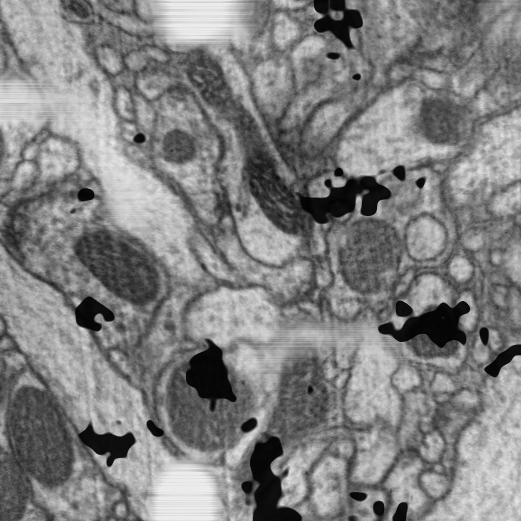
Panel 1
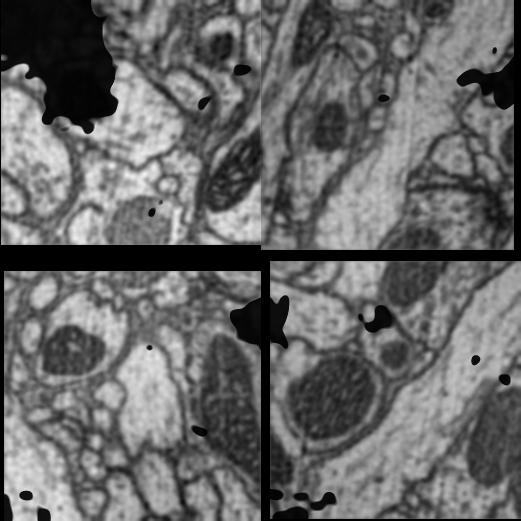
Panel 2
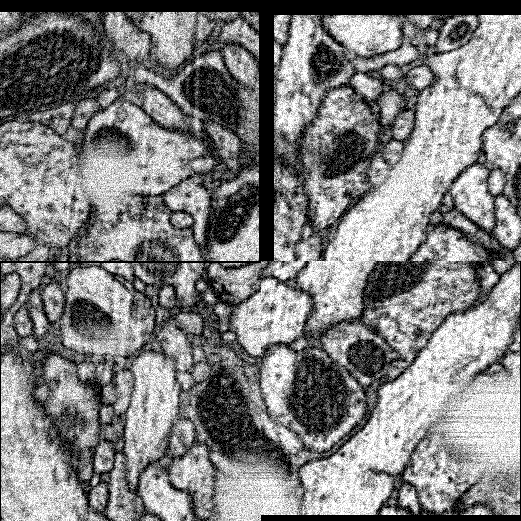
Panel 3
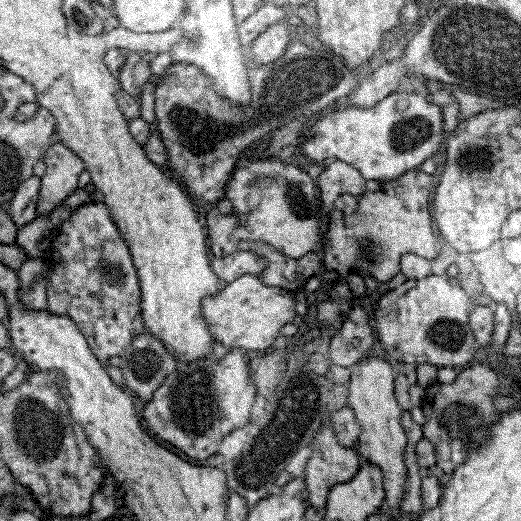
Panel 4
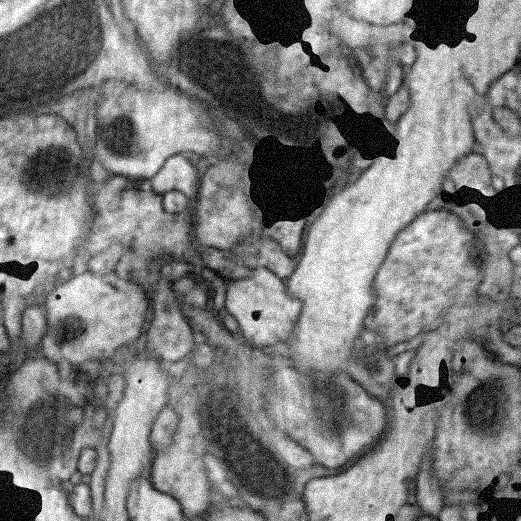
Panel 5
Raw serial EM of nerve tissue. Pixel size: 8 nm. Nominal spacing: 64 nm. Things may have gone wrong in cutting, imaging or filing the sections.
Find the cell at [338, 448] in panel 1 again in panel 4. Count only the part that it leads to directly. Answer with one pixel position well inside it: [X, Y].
[343, 424]

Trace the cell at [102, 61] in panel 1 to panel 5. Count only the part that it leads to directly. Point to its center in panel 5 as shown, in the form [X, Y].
[407, 55]

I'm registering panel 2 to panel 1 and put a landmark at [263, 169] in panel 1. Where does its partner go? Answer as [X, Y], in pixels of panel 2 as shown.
[251, 147]

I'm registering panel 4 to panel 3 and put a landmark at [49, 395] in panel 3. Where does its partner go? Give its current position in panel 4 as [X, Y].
[486, 403]

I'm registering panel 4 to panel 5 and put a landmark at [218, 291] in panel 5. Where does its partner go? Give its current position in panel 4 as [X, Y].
[303, 300]

